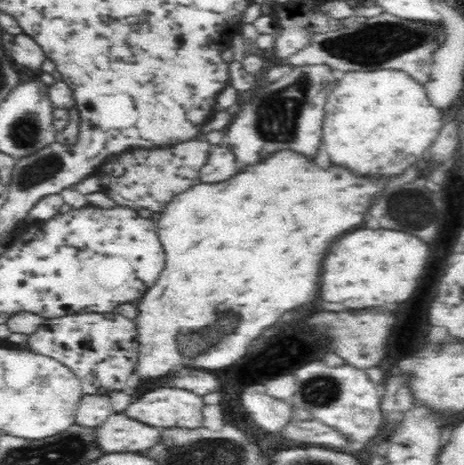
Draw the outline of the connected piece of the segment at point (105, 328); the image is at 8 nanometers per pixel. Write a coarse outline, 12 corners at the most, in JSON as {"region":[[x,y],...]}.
{"region":[[123,315],[49,318],[28,348],[64,363],[84,395],[122,392],[136,366]]}

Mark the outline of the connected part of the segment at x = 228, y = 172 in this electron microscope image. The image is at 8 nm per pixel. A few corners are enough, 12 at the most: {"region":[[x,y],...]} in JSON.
{"region":[[212,148],[198,177],[216,186],[236,174],[236,158],[228,148]]}

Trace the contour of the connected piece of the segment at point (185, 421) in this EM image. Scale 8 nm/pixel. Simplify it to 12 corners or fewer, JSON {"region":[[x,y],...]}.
{"region":[[157,387],[125,412],[154,429],[204,428],[204,400]]}

